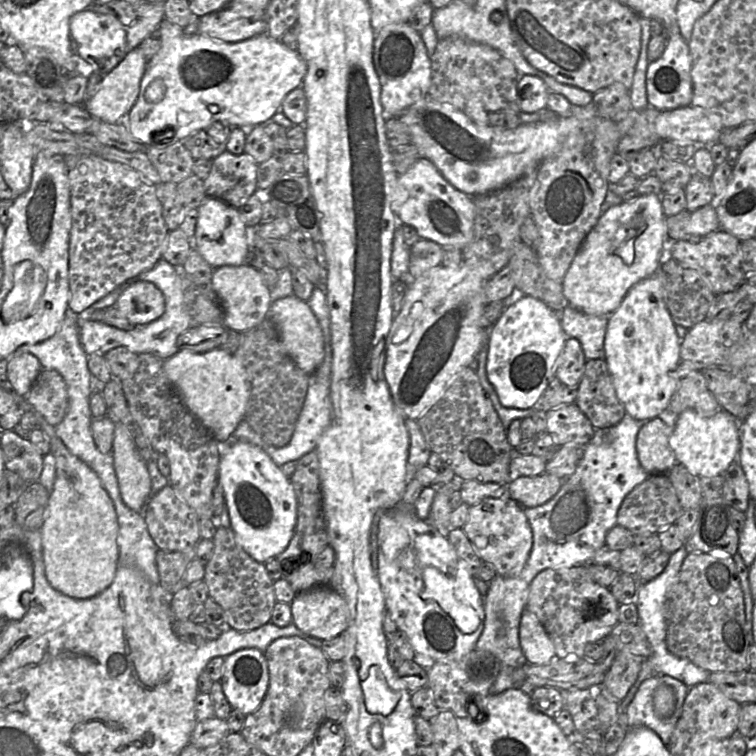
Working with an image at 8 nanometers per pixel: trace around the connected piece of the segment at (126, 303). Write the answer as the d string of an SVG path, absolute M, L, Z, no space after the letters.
M137 281L121 293L113 306L134 325L147 325L162 316L165 298L153 283Z

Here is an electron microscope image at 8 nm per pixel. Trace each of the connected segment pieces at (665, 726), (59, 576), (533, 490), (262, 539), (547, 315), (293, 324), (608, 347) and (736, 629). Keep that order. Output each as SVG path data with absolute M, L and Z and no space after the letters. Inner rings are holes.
M656 676L643 681L624 711L629 728L637 726L647 727L654 731L662 742L668 746L676 723L681 716L688 691L688 686L670 676ZM662 685L669 686L676 696L675 711L671 717L666 719L658 717L653 707L654 692Z
M31 408L36 427L47 435L49 453L56 461L56 478L40 528L45 576L61 594L89 598L111 585L118 568L118 521L114 505L97 474L72 455L57 436L55 427Z
M547 473L520 476L509 483L508 496L523 508L537 507L553 498L566 480Z
M246 441L221 443L218 483L223 488L236 542L256 561L265 563L283 552L297 522L297 498L281 467L260 447Z
M525 295L505 308L487 332L486 363L487 378L503 406L528 409L543 397L567 337L552 310L533 296Z
M294 295L277 299L271 303L268 316L275 324L281 344L289 357L308 375L314 373L324 359L324 336L307 302Z
M661 266L653 276L635 285L609 317L604 340L605 360L616 394L626 413L645 422L669 406L681 363L681 341L664 300Z
M688 553L676 582L668 589L666 604L666 644L675 656L690 660L708 672L749 671L746 637L745 604L738 571L733 556L728 553Z

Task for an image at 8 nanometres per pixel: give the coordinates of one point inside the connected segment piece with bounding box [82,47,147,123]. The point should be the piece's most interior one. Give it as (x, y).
(118, 91)

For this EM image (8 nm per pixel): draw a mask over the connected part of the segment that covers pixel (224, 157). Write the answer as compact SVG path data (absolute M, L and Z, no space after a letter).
M222 149L213 159L211 170L204 179L204 187L208 197L214 197L227 204L239 208L245 201L258 191L258 164L245 153L232 154Z

